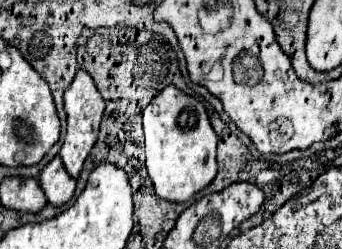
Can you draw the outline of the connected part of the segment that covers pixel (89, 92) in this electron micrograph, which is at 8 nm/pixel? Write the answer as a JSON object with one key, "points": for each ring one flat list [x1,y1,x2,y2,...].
{"points":[[78,70,74,82,64,92,64,104,66,104,66,114,68,114,68,128,66,128,66,140,64,140,62,150,60,150,60,158,62,158,64,168,68,170,68,174,72,178,78,178,80,170,84,166,84,160,88,158,92,146,96,144,98,128,100,128,100,120,102,120,106,104,104,104,102,96,100,96,92,76,86,70]]}

